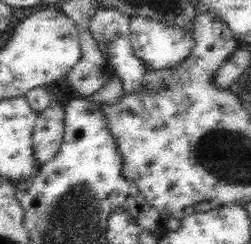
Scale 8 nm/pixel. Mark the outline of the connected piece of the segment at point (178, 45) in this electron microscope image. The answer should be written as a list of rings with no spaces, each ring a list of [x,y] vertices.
[[[131,17],[129,30],[134,55],[154,70],[176,67],[191,54],[194,44],[192,35],[188,32],[178,28],[169,28],[162,22],[151,20],[148,17]]]

